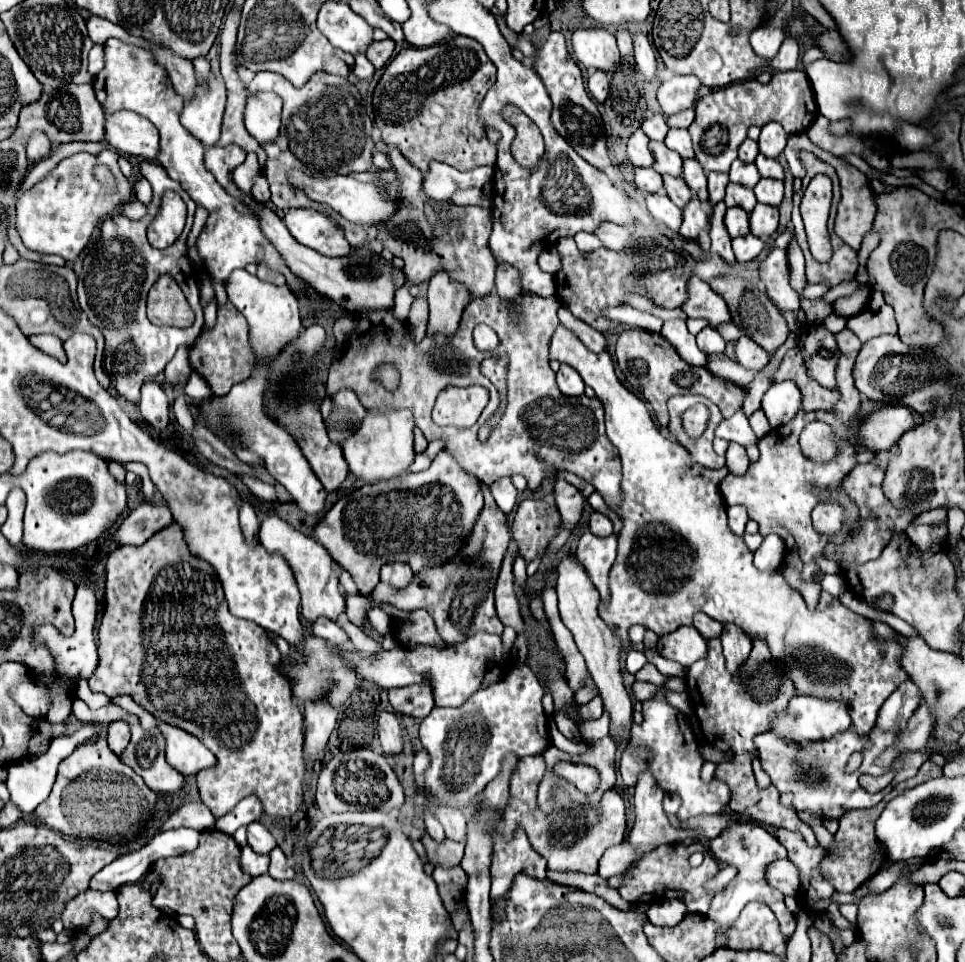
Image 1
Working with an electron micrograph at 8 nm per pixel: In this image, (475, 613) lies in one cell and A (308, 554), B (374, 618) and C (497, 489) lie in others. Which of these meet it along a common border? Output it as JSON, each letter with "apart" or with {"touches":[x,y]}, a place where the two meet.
{"A":{"touches":[345,603]},"B":{"touches":[371,610]},"C":{"touches":[496,501]}}

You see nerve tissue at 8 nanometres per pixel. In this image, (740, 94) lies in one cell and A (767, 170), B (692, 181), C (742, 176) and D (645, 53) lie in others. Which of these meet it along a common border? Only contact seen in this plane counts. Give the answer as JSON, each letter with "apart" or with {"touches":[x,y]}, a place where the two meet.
{"A":"apart","B":{"touches":[700,165]},"C":{"touches":[731,164]},"D":"apart"}

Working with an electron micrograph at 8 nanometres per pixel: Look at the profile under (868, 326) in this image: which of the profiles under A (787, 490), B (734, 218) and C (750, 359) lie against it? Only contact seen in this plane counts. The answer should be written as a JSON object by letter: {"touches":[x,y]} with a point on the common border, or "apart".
{"A":{"touches":[856,336]},"B":"apart","C":"apart"}

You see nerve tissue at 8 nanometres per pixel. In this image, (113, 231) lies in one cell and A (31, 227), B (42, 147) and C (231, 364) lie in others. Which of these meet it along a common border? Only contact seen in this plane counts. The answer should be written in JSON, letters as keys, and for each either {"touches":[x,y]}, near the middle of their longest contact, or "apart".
{"A":{"touches":[108,218]},"B":"apart","C":{"touches":[196,337]}}

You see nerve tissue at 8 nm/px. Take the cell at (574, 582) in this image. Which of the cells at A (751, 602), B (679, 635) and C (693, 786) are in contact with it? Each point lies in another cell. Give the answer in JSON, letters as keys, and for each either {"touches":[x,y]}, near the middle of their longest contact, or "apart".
{"A":{"touches":[608,627]},"B":"apart","C":{"touches":[629,737]}}

